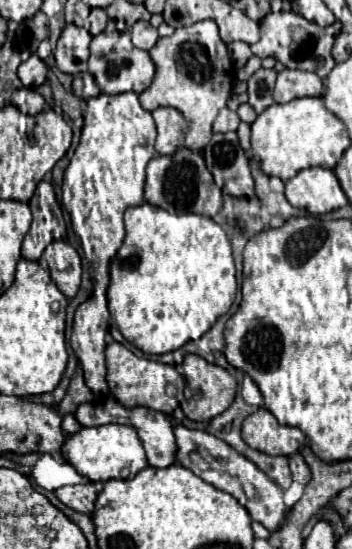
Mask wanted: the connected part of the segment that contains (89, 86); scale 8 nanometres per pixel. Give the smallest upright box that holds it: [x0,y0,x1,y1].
[76,72,101,100]

